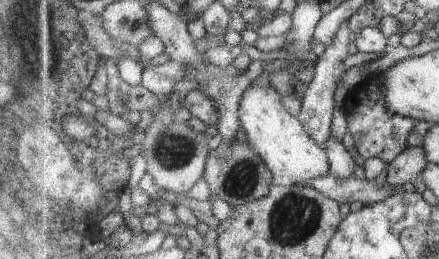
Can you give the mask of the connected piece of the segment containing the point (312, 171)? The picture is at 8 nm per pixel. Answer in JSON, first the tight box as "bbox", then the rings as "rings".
{"bbox":[239,85,331,184],"rings":[[[270,85],[267,89],[247,88],[239,103],[239,121],[245,127],[246,135],[254,151],[270,168],[276,181],[288,184],[304,184],[310,180],[318,180],[331,173],[331,161],[327,149],[320,142],[308,135],[298,116],[290,115],[278,97],[278,91]]]}

